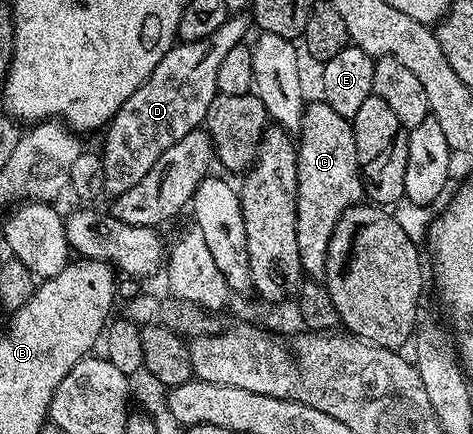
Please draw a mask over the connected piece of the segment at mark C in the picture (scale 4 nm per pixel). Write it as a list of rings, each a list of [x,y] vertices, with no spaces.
[[[324,101],[307,102],[306,112],[302,114],[302,129],[300,136],[297,138],[296,146],[298,149],[298,192],[296,193],[296,246],[300,248],[300,265],[302,266],[303,276],[309,277],[311,280],[321,280],[326,274],[326,262],[328,261],[328,247],[332,241],[332,233],[336,229],[336,225],[340,221],[340,217],[350,207],[354,207],[364,199],[364,188],[362,185],[362,177],[358,169],[358,158],[356,157],[356,137],[354,136],[353,122],[344,117],[340,117],[340,113],[336,113],[336,109],[332,109],[332,105],[328,105]]]

